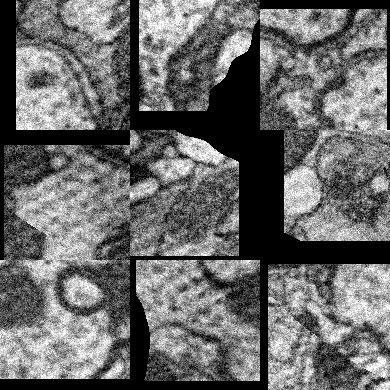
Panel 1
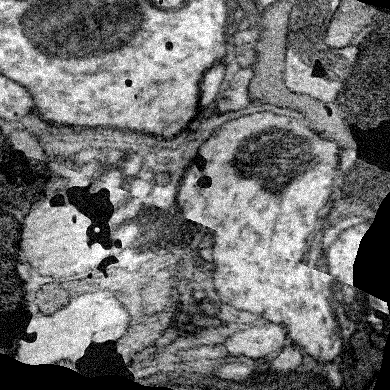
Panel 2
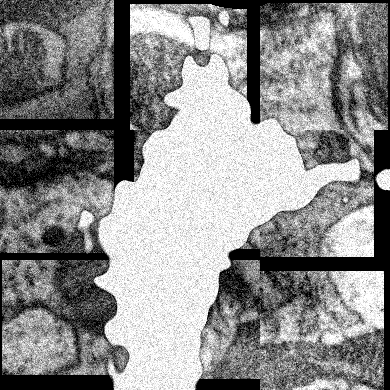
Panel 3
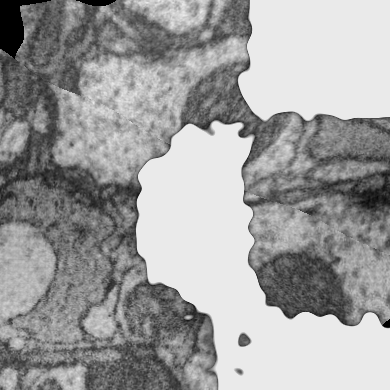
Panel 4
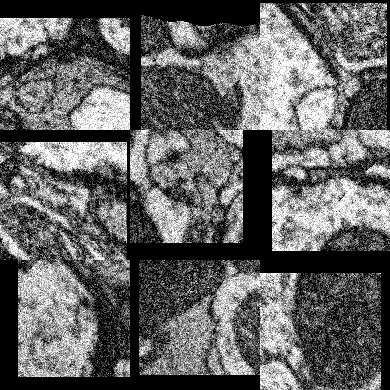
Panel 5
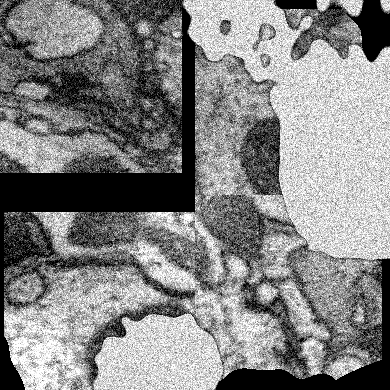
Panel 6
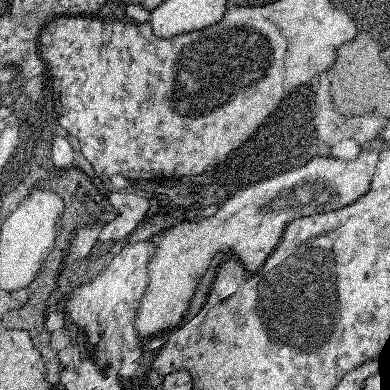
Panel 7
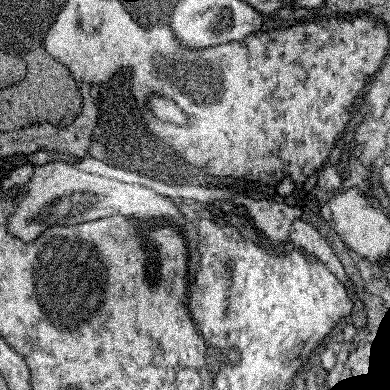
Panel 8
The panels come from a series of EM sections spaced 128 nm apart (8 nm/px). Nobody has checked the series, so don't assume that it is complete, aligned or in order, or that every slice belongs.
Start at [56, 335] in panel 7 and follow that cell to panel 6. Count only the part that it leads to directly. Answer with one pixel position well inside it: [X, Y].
[61, 117]

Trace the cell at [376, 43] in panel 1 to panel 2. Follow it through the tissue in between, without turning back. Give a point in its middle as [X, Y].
[236, 96]

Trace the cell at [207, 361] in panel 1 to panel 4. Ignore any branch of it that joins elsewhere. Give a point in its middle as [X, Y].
[208, 378]

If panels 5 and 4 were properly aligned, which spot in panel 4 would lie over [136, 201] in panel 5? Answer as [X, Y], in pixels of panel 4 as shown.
[116, 363]

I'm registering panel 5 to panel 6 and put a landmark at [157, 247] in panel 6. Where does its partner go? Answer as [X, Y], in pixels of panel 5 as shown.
[26, 242]

